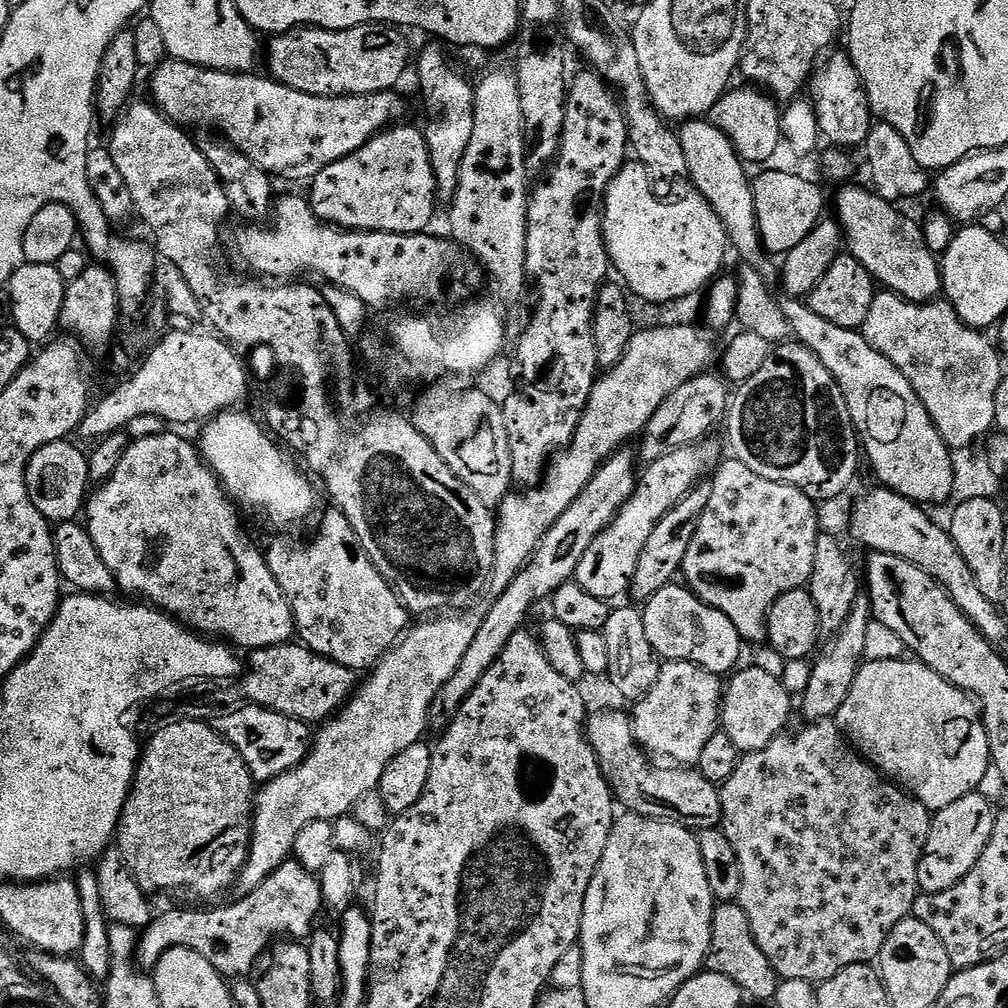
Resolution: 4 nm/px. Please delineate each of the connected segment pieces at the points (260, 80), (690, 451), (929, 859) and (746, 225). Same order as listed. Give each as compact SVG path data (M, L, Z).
M172 60L160 64L151 73L151 99L155 107L169 117L172 123L185 129L216 127L228 144L256 163L270 177L281 176L284 180L305 182L315 180L316 175L326 171L331 164L344 160L347 156L353 156L393 122L403 121L400 119L404 116L404 100L396 90L379 92L374 96L315 96L302 94L274 79L256 75L215 72L212 68L200 68L197 64Z
M709 438L701 443L692 444L689 448L682 448L677 452L671 452L669 456L664 456L656 460L653 464L647 465L643 470L644 474L639 477L636 492L633 494L628 504L619 512L616 520L590 546L588 552L582 558L580 565L574 575L575 583L582 586L589 594L594 594L594 598L602 598L609 602L615 602L619 596L627 597L632 586L632 575L638 570L638 562L650 534L658 526L658 522L670 509L680 500L684 499L689 492L697 487L699 480L704 480L713 475L722 463L720 448L715 444L715 439Z
M981 794L964 796L958 802L939 809L932 817L932 829L928 845L918 866L917 889L921 893L945 892L955 887L980 860L980 855L992 837L996 812L992 804Z
M704 118L687 121L679 129L680 145L685 155L687 179L692 179L695 191L703 200L711 206L714 214L722 222L722 226L728 235L728 243L733 253L741 256L743 263L754 270L758 270L765 278L777 275L778 268L771 264L769 253L764 251L764 244L760 241L760 227L758 226L758 214L754 206L754 184L744 171L746 165L741 160L736 148L730 142L730 138L715 123Z

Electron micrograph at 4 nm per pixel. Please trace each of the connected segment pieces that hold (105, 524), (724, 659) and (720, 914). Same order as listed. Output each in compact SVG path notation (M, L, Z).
M178 434L142 438L127 447L122 462L108 479L104 488L97 492L95 489L87 501L86 527L100 557L122 588L139 588L140 578L133 574L135 568L148 576L152 584L158 583L160 576L167 576L164 586L172 593L172 605L166 608L167 615L197 634L223 638L237 649L273 648L293 639L297 631L296 615L292 613L282 586L278 586L265 553L252 545L240 521L237 505L225 492L220 479L205 464L193 441L191 444Z
M676 582L668 584L643 605L646 638L650 638L650 646L664 662L681 660L705 668L707 672L731 673L740 660L742 647L734 622L730 622L726 614L703 604L691 588L679 588L678 585Z
M717 903L706 964L711 971L730 978L730 982L737 984L745 997L775 1001L781 979L777 976L774 966L770 966L770 958L766 958L762 950L758 950L758 942L754 942L754 934L750 930L750 918L746 918L739 903Z

